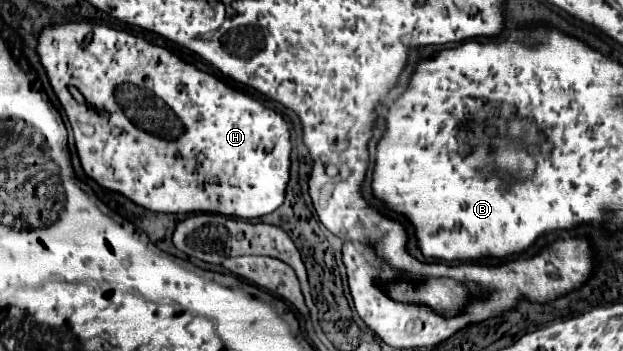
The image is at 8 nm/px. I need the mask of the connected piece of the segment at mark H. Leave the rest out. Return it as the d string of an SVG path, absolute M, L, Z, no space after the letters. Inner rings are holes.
M74 21L48 25L38 33L36 53L72 125L80 165L100 187L116 191L150 211L174 215L218 213L234 219L258 219L270 215L284 203L290 181L292 143L288 121L274 109L268 109L260 101L220 83L214 75L198 71L166 47L158 47L156 43L102 23ZM74 91L82 95L82 103L76 101ZM142 119L148 121L146 131L136 127ZM178 119L184 123L184 131L180 135ZM86 127L92 127L92 131L84 133Z

